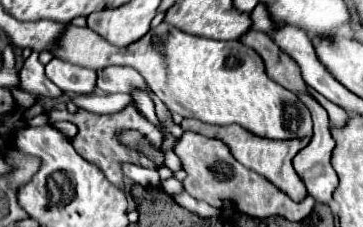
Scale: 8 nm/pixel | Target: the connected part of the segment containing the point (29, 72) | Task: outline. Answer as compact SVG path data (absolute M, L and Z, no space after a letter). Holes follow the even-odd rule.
M33 51L31 55L24 61L20 72L19 86L33 95L41 95L52 98L59 98L62 91L45 77L43 73L43 65L39 61L39 53ZM58 90L58 95L51 93Z

